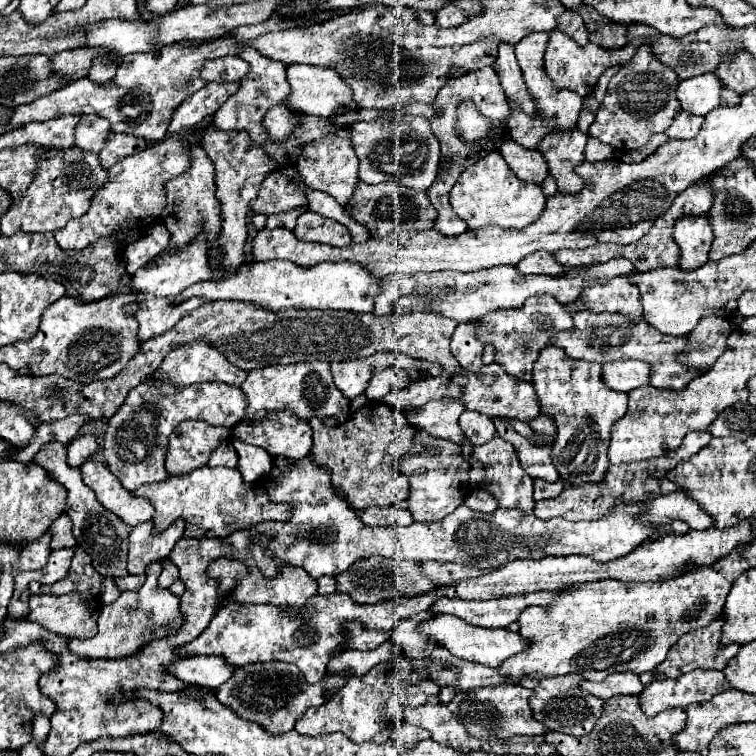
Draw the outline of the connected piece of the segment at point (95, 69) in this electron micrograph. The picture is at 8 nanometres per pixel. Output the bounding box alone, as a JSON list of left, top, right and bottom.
[88,56,116,84]

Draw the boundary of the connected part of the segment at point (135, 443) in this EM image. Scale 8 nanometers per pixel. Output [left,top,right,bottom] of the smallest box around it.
[102,378,246,492]

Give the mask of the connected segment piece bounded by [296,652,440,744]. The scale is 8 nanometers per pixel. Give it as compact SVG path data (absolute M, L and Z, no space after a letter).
M398 652L392 660L374 666L368 674L364 676L354 676L350 678L332 698L330 702L308 708L302 718L298 718L296 726L300 734L306 736L322 736L322 734L332 734L332 732L342 732L354 742L376 742L382 744L390 740L392 730L398 726L394 722L400 722L402 712L406 708L416 708L426 702L428 696L438 694L438 686L434 680L426 678L422 684L410 684L410 660Z

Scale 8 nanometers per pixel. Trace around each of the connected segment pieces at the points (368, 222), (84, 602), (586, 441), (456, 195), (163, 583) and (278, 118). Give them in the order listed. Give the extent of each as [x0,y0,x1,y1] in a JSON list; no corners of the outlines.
[[346,182,436,238],[28,592,101,638],[532,346,628,484],[450,152,546,230],[158,560,178,588],[262,106,298,142]]

